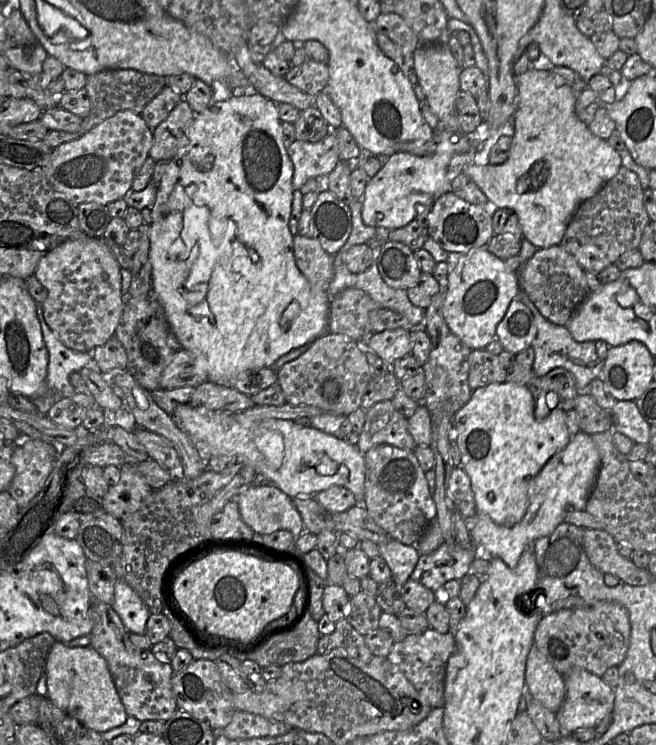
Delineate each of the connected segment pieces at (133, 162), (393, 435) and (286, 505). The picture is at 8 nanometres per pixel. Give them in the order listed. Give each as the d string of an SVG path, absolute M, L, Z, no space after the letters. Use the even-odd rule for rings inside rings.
M122 110L94 126L79 138L60 144L53 150L48 165L42 168L52 188L65 194L75 205L85 202L108 205L125 198L131 191L134 176L149 156L152 144L153 130L148 127L142 116L131 110Z
M390 400L378 402L367 410L356 445L363 455L379 445L392 445L413 452L417 446L408 431L408 420L395 409Z
M252 484L232 500L236 500L242 520L259 535L288 530L297 538L305 531L292 498L274 485Z

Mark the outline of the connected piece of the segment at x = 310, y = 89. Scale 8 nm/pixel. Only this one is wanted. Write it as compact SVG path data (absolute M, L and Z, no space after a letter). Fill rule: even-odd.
M310 59L300 66L291 67L284 78L302 92L316 96L324 90L328 83L329 69L327 63Z

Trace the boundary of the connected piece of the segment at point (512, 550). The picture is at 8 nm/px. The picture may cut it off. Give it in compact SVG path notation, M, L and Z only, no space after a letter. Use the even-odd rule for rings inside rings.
M579 431L569 444L556 453L533 479L529 487L529 506L523 519L514 526L495 523L483 513L466 519L477 557L497 557L515 568L529 544L548 536L572 511L584 511L600 468L600 455L590 434Z

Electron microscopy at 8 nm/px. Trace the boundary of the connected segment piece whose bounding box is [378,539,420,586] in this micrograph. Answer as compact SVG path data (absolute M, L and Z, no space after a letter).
M390 539L378 544L378 549L381 557L388 564L396 583L403 586L410 580L420 558L416 546L404 545L397 540Z

